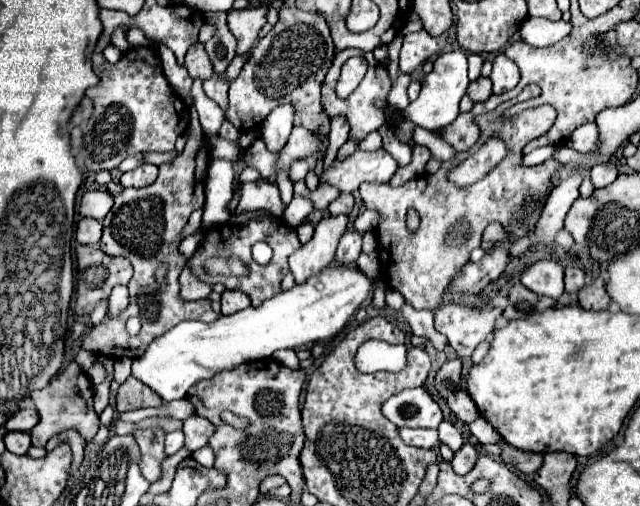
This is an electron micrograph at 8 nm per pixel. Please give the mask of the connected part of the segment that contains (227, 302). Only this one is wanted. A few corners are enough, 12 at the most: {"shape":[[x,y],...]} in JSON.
{"shape":[[238,290],[222,294],[222,314],[250,306],[250,298]]}

